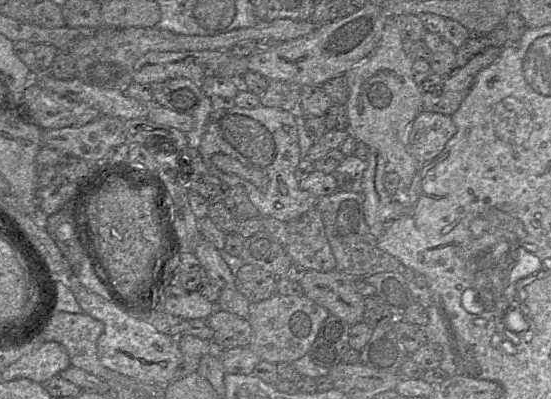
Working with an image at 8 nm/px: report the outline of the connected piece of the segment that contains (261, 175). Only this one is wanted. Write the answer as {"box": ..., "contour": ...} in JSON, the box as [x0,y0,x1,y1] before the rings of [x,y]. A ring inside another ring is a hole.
{"box":[198,105,317,222],"contour":[[[259,105],[252,109],[234,106],[228,109],[212,110],[207,118],[198,151],[210,174],[220,179],[227,187],[242,186],[244,188],[248,199],[258,211],[259,217],[271,217],[287,222],[299,218],[315,207],[317,197],[308,191],[301,190],[299,180],[296,178],[296,168],[301,161],[296,119],[283,109]],[[214,154],[224,154],[235,159],[247,169],[247,174],[240,177],[222,172],[211,160]]]}

